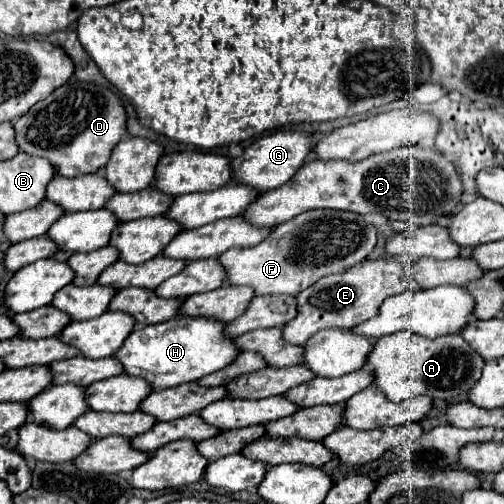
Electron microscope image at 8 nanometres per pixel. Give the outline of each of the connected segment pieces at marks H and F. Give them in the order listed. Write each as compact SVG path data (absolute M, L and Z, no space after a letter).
M176 317L164 323L138 327L124 341L116 357L122 361L128 375L144 377L154 389L170 389L182 383L192 383L204 375L216 373L240 355L240 347L224 333L226 323L212 317Z
M314 209L278 225L254 247L234 247L220 255L230 285L248 285L256 295L298 295L330 273L344 273L362 263L378 243L378 231L364 215Z

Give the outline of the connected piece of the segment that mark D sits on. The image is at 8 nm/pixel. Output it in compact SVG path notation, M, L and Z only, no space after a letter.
M78 81L78 85L62 85L50 97L36 103L14 127L20 151L46 157L62 177L76 177L94 173L106 165L112 149L126 133L126 109L122 93L116 87Z

